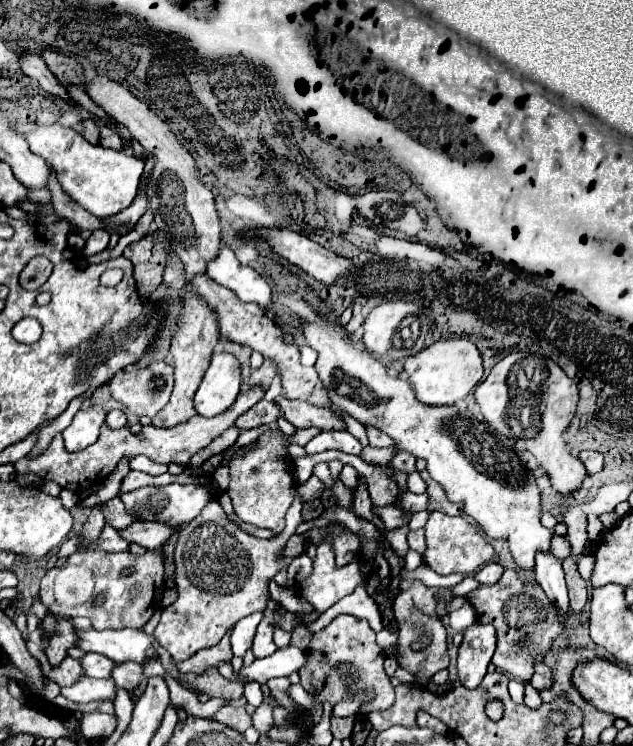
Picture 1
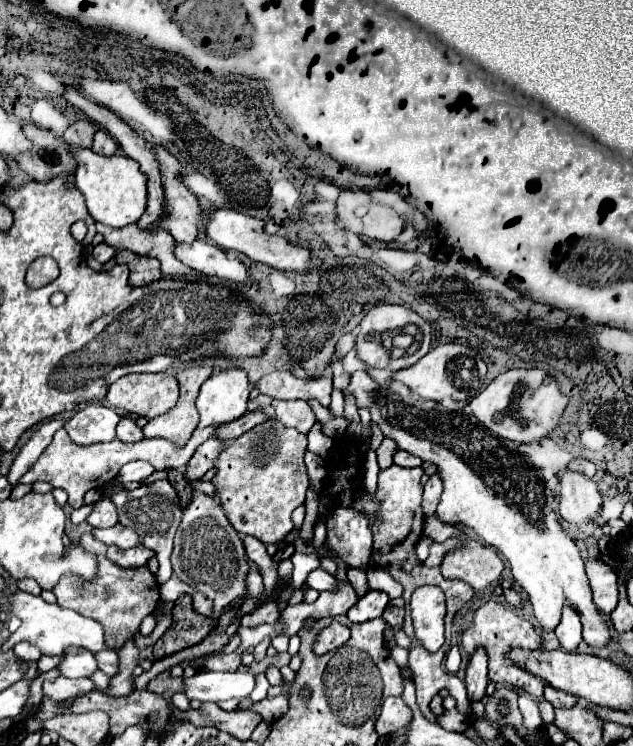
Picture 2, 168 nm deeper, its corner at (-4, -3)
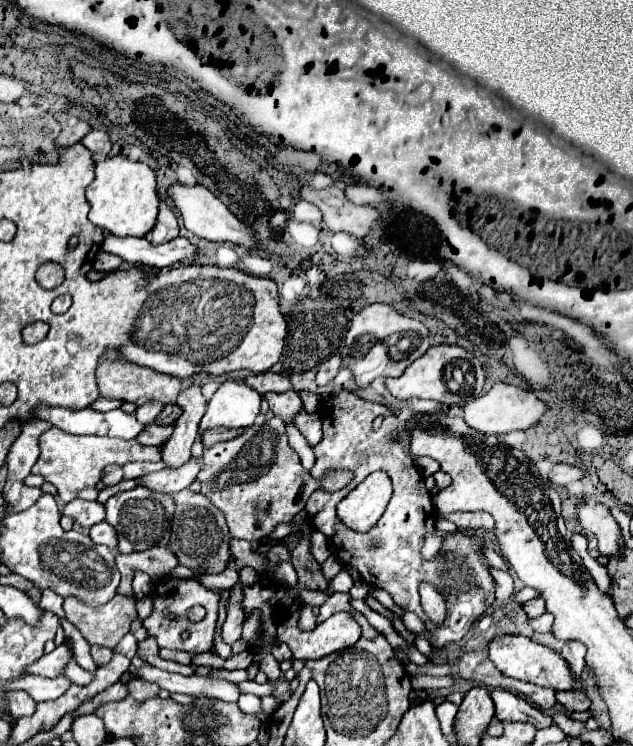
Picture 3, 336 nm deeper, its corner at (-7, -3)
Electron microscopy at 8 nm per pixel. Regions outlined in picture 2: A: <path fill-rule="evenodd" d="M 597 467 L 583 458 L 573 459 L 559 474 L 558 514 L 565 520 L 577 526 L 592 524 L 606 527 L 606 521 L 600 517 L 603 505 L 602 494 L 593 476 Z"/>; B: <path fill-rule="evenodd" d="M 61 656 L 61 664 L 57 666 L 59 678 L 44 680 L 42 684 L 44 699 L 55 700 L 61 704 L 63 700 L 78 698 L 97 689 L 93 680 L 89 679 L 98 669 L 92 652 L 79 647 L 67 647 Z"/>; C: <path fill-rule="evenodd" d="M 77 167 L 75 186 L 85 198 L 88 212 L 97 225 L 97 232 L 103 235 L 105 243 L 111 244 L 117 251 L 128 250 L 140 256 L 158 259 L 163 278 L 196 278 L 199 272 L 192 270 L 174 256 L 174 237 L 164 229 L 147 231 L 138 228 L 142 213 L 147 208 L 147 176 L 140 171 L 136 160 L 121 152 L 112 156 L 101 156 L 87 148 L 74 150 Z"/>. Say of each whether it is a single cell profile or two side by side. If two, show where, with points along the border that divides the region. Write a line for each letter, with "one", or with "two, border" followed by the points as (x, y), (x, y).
A: two, border (566, 469), (579, 471), (592, 479)
B: two, border (59, 676), (74, 678), (88, 678)
C: two, border (137, 223), (134, 222), (116, 228), (111, 228), (99, 222), (96, 224)

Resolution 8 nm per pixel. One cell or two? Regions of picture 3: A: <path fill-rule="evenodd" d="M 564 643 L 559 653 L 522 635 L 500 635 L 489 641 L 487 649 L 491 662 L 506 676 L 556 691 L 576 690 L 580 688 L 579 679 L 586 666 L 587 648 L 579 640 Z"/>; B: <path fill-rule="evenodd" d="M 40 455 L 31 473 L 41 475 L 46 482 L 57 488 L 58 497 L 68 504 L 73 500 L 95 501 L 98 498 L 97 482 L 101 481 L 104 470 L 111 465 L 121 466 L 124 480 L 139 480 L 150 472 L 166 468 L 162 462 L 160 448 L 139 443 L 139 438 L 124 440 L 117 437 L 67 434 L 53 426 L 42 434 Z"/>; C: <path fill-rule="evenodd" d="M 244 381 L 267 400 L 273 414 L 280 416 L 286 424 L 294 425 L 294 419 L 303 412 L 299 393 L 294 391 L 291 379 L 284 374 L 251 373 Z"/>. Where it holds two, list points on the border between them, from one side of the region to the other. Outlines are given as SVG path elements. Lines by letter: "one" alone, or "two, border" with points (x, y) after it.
A: two, border (561, 653), (560, 655), (567, 662), (570, 671), (578, 680)
B: two, border (161, 461), (128, 461), (121, 466)
C: two, border (293, 390), (266, 392), (263, 396)

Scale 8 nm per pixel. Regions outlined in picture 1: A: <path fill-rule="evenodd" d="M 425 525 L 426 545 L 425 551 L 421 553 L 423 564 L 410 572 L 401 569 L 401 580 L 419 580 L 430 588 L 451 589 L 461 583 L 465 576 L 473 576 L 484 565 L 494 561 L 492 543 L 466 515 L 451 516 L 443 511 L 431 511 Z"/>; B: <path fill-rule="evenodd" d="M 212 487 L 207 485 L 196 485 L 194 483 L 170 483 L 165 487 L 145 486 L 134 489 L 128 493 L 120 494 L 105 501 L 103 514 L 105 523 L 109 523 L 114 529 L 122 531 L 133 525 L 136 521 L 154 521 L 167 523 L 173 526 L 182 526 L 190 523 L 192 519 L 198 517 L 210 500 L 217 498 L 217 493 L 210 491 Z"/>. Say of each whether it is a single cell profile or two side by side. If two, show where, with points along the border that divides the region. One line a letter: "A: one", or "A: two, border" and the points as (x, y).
A: two, border (423, 564), (440, 574), (445, 575), (451, 572), (458, 572), (464, 576)
B: two, border (120, 497), (126, 510), (137, 520)

